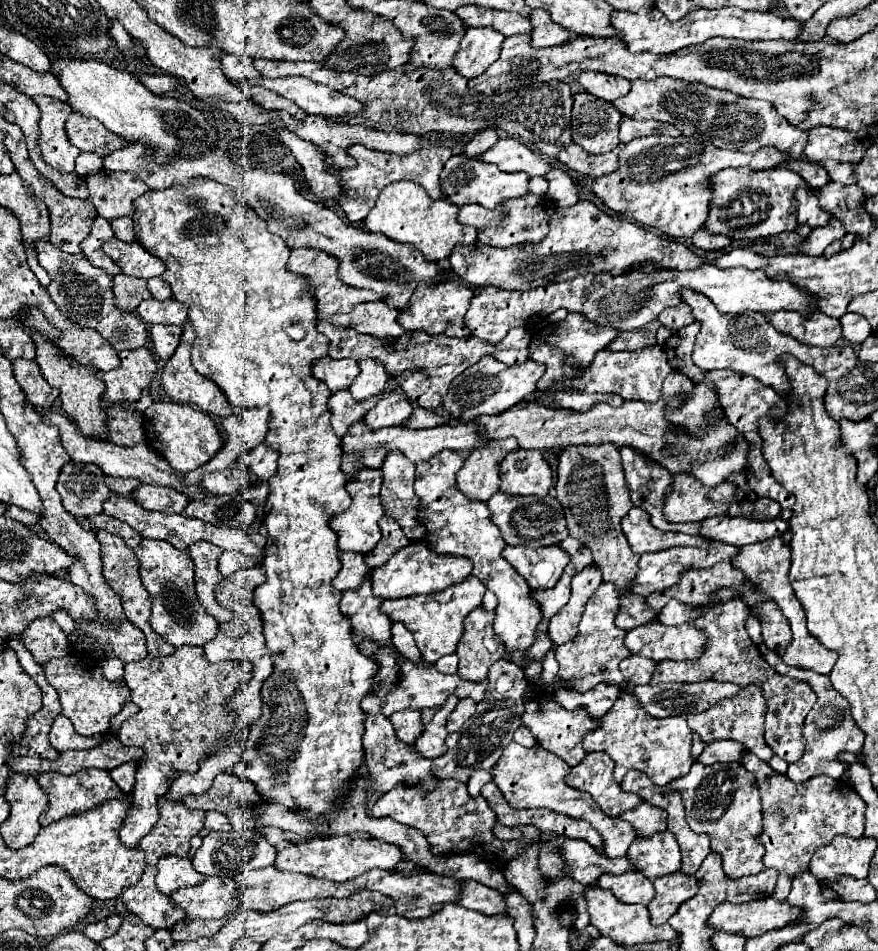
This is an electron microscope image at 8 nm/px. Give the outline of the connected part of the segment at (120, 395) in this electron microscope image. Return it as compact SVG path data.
M145 346L137 350L123 350L119 352L119 359L119 368L97 374L105 382L105 392L101 398L105 402L137 402L141 392L149 388L157 362Z

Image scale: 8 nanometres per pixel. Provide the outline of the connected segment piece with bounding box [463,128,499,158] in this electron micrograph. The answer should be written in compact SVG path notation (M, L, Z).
M485 128L485 130L481 130L481 132L477 132L473 138L471 138L471 142L467 142L467 146L465 146L465 154L467 156L471 156L471 158L475 158L475 156L479 156L481 152L485 152L485 150L489 150L495 142L497 142L497 132L495 132L495 128Z

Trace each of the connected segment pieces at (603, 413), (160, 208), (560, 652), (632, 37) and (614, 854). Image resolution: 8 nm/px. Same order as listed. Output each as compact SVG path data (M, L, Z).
M671 372L665 378L663 384L663 398L655 404L645 404L637 400L629 400L619 408L613 408L609 404L595 404L589 412L575 412L575 410L553 410L539 406L533 400L525 400L517 404L517 408L511 408L509 412L503 412L501 416L477 416L471 422L477 426L479 434L483 434L487 440L505 440L505 438L517 438L519 446L525 450L547 450L547 448L567 448L577 444L603 444L611 442L621 446L633 446L645 454L649 454L655 462L659 462L663 468L673 472L693 472L705 486L713 486L723 482L729 472L741 472L745 468L745 456L747 456L747 440L729 426L727 418L721 428L713 428L709 436L673 436L665 424L665 400L669 398L669 392L681 392L681 388L689 388L693 384L687 380L687 376L681 376L679 372Z
M193 178L189 180L187 186L173 186L167 190L147 190L143 196L139 196L135 202L135 214L133 214L133 222L135 222L135 236L139 238L139 244L153 256L157 256L159 260L165 262L167 270L161 274L161 278L171 286L173 298L177 302L183 302L189 312L189 322L193 324L195 332L197 332L197 340L193 344L191 350L191 364L193 368L203 374L205 378L209 378L211 382L215 382L221 392L227 396L229 404L235 408L259 408L259 406L269 406L271 408L271 418L269 418L269 434L267 434L267 444L279 452L279 466L277 466L277 476L273 476L273 480L269 480L271 492L267 496L267 504L265 504L265 530L269 536L265 550L267 550L267 558L263 562L265 574L267 574L267 582L261 584L255 592L255 606L261 612L261 620L263 620L263 628L265 628L265 640L267 640L267 648L273 652L273 674L263 682L261 688L261 716L255 720L255 724L251 726L251 732L245 740L245 748L243 748L243 756L241 760L235 764L233 772L247 780L249 784L253 784L253 788L261 794L261 798L265 802L275 802L281 804L285 808L293 808L299 812L305 812L309 816L327 816L331 810L341 808L345 804L347 792L357 776L359 766L363 764L363 744L361 744L361 736L363 736L363 720L365 720L365 712L361 710L359 702L363 700L363 696L371 690L373 686L373 678L379 670L379 664L367 656L363 656L359 652L359 648L353 644L353 632L351 632L351 622L349 618L341 614L339 610L339 602L341 602L341 594L335 592L335 588L331 586L331 580L337 576L337 572L341 570L341 562L339 562L339 548L337 548L337 534L329 528L329 520L337 514L343 512L349 502L351 496L345 490L345 474L341 472L339 464L341 464L341 438L335 436L333 428L331 428L331 420L329 420L329 410L327 410L327 400L331 396L329 388L325 388L325 382L313 378L311 374L311 364L313 360L321 358L327 354L327 346L329 340L325 334L319 334L315 328L317 316L315 316L315 304L313 304L313 296L301 296L301 288L305 286L305 280L301 280L301 276L293 276L293 272L289 272L285 268L287 258L289 258L289 248L287 244L277 236L271 234L267 230L265 220L261 220L257 216L257 212L253 212L253 208L243 206L235 200L233 192L229 192L229 188L225 188L223 184L217 184L213 180L207 178Z
M603 582L601 588L597 588L597 592L587 602L577 636L563 646L557 646L555 660L559 662L559 678L569 688L573 688L577 692L587 692L601 682L615 684L615 686L619 686L623 682L623 676L619 672L619 662L629 658L631 650L623 644L627 632L615 626L619 598L621 598L621 594L617 592L617 588L611 582Z
M655 6L641 8L639 12L611 12L611 26L619 32L629 52L677 52L691 44L701 44L711 36L739 38L739 40L797 40L801 34L801 22L793 18L781 18L773 12L747 12L741 8L721 8L721 10L693 10L677 22L669 22L663 12Z
M511 742L505 750L503 756L499 758L499 762L491 768L493 774L493 782L497 784L497 788L503 792L505 800L513 806L513 808L549 808L557 814L563 816L575 816L575 818L583 818L587 820L605 840L605 854L609 858L619 858L627 854L627 848L631 846L631 842L635 840L633 836L633 826L625 824L625 820L621 818L611 818L605 816L595 804L593 798L587 792L581 790L573 790L571 786L565 784L565 776L571 772L571 768L559 758L553 756L553 752L545 750L545 748L525 748L517 742Z

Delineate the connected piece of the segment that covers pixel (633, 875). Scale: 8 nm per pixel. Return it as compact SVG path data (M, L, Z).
M623 872L619 876L605 874L597 880L597 884L605 890L611 890L625 904L649 904L655 896L653 882L639 872Z

